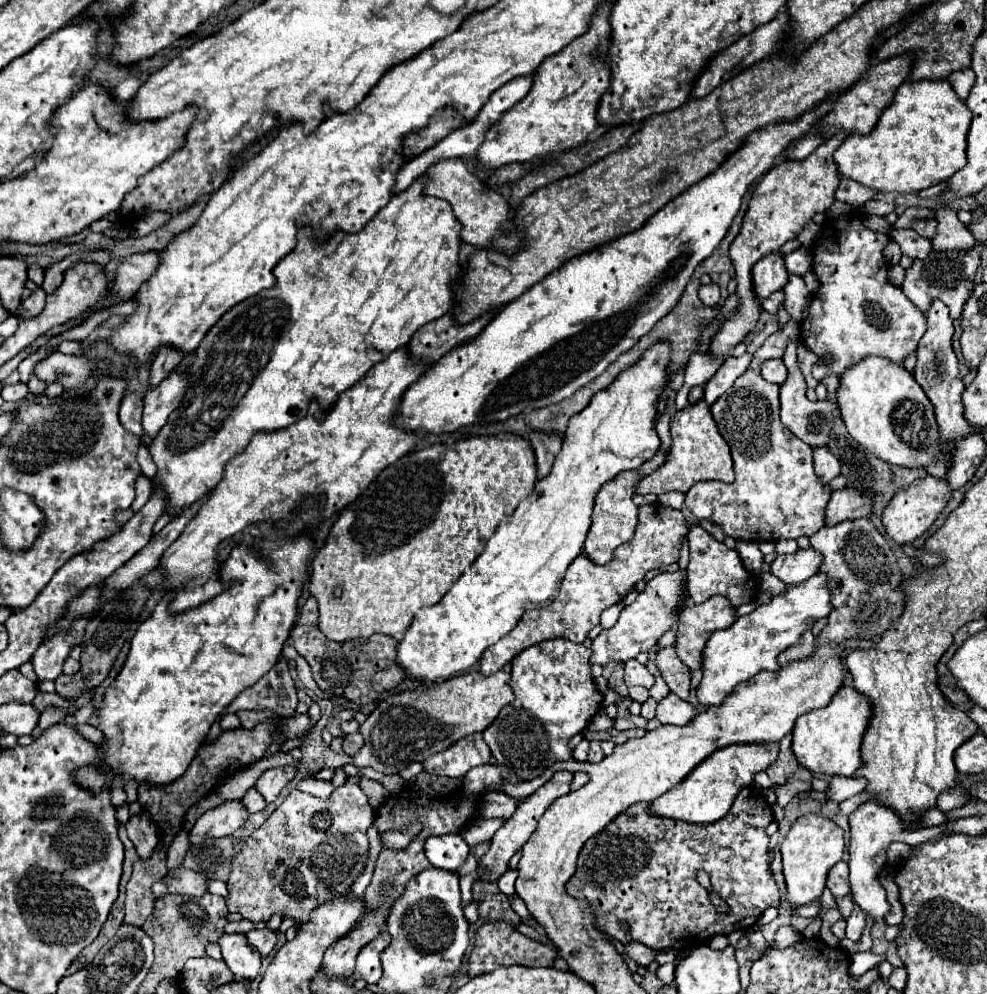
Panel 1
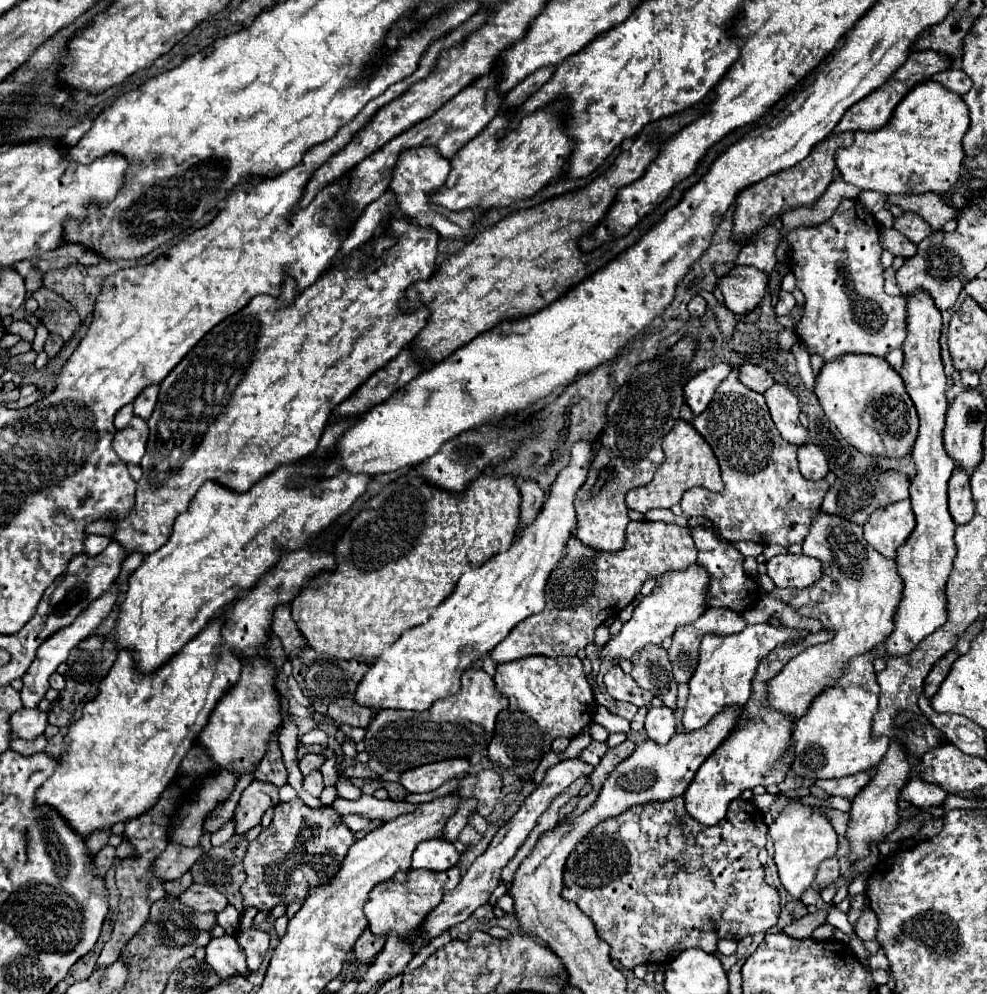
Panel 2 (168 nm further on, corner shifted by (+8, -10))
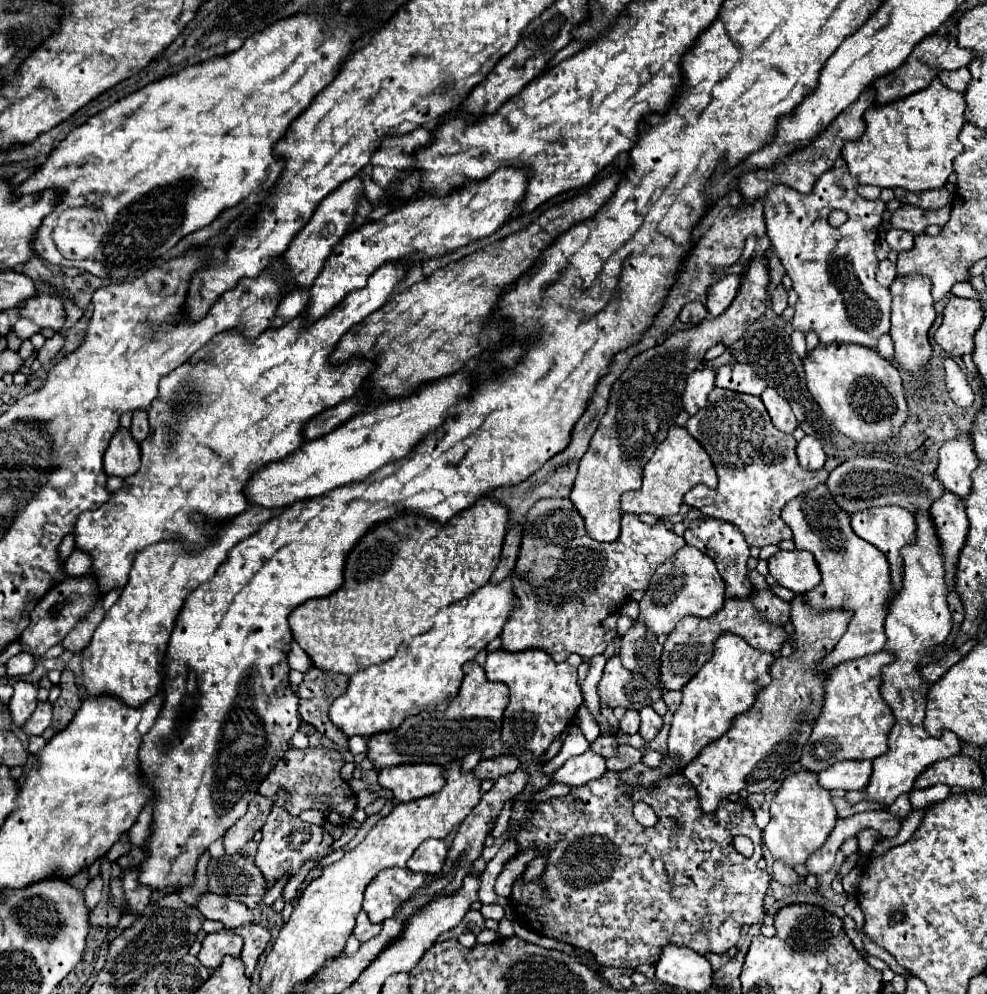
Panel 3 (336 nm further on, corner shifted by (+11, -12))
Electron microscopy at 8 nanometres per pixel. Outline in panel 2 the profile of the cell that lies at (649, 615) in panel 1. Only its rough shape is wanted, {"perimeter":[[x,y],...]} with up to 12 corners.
{"perimeter":[[666,572],[602,650],[632,658],[708,608],[710,576]]}

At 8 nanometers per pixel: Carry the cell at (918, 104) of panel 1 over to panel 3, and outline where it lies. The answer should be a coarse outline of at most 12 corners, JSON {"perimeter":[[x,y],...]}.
{"perimeter":[[935,78],[865,112],[859,184],[943,188],[965,98]]}

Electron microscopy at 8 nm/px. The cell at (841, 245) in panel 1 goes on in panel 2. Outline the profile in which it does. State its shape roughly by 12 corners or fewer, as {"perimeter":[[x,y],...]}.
{"perimeter":[[844,198],[790,230],[796,334],[828,362],[886,356],[906,300],[884,292],[878,224]]}

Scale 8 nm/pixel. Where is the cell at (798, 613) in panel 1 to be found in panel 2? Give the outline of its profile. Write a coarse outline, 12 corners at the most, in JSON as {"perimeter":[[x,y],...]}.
{"perimeter":[[756,624],[706,634],[684,732],[742,708],[762,658],[800,630]]}

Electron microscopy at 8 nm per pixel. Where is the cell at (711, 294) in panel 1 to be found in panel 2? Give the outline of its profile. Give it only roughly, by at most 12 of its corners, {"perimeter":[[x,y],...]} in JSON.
{"perimeter":[[694,296],[688,302],[692,316],[702,316],[706,312],[706,300]]}

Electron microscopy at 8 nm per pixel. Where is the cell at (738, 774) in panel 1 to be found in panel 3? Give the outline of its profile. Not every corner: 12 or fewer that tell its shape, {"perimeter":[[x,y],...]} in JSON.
{"perimeter":[[791,600],[793,654],[683,770],[713,814],[799,762],[849,610]]}

